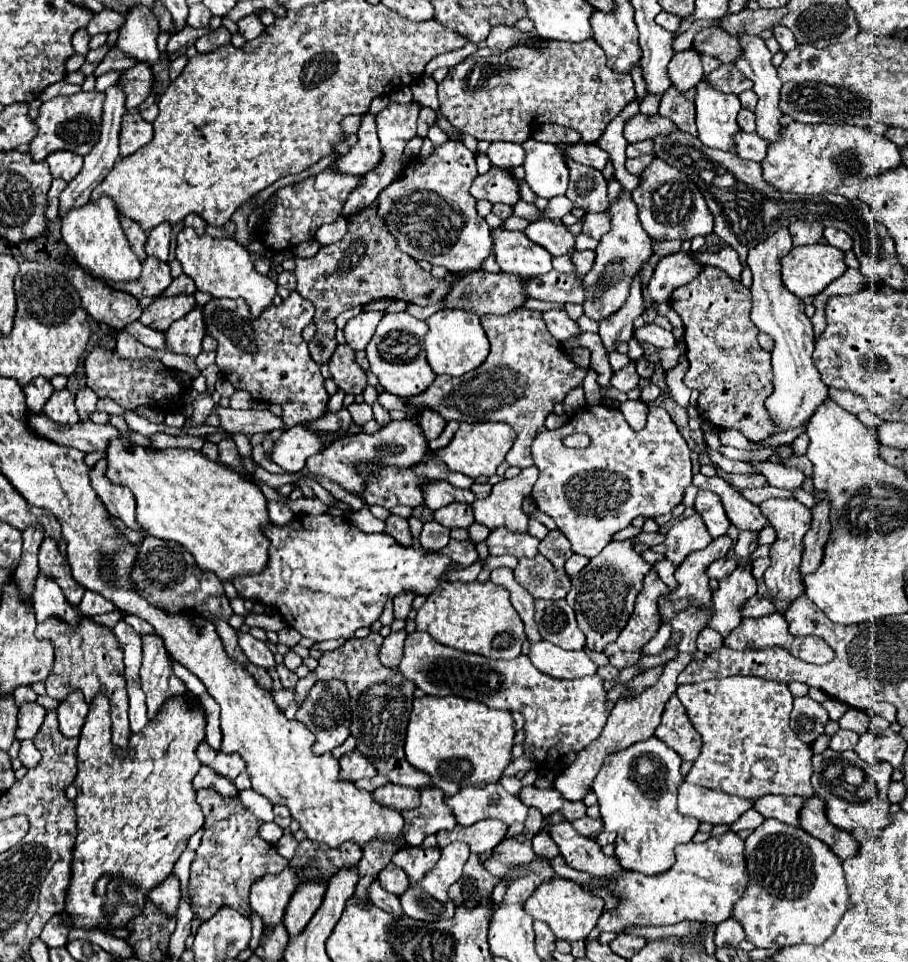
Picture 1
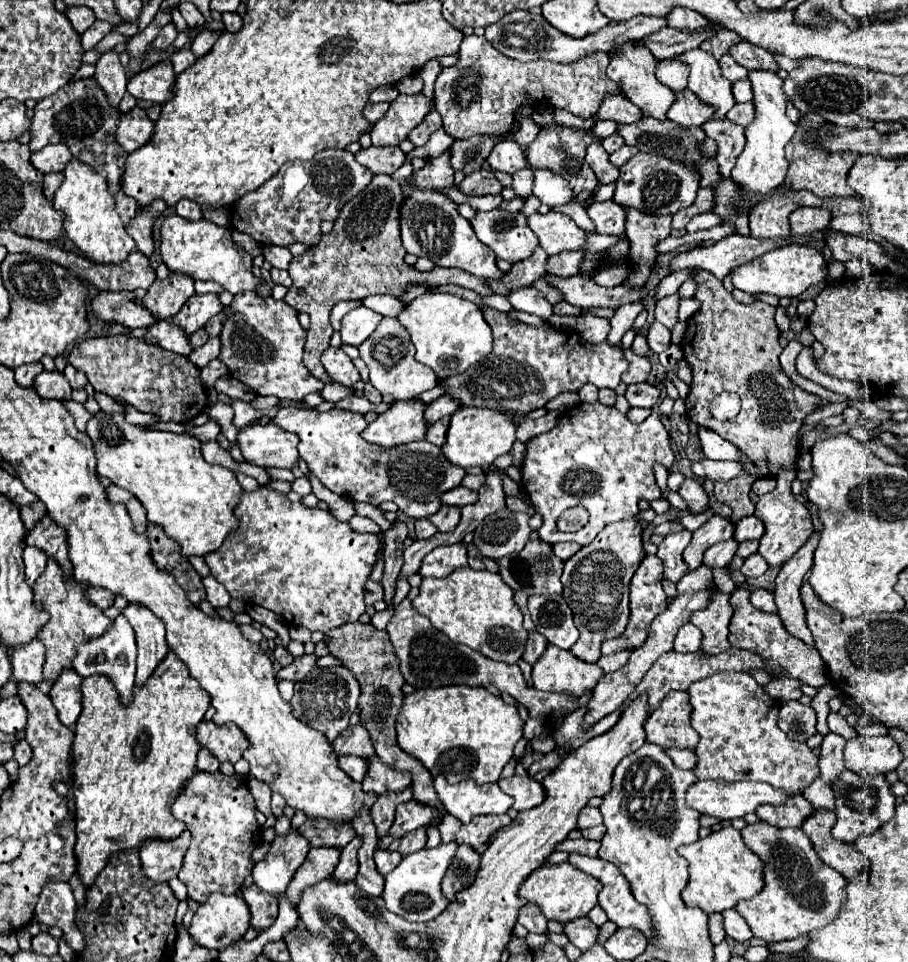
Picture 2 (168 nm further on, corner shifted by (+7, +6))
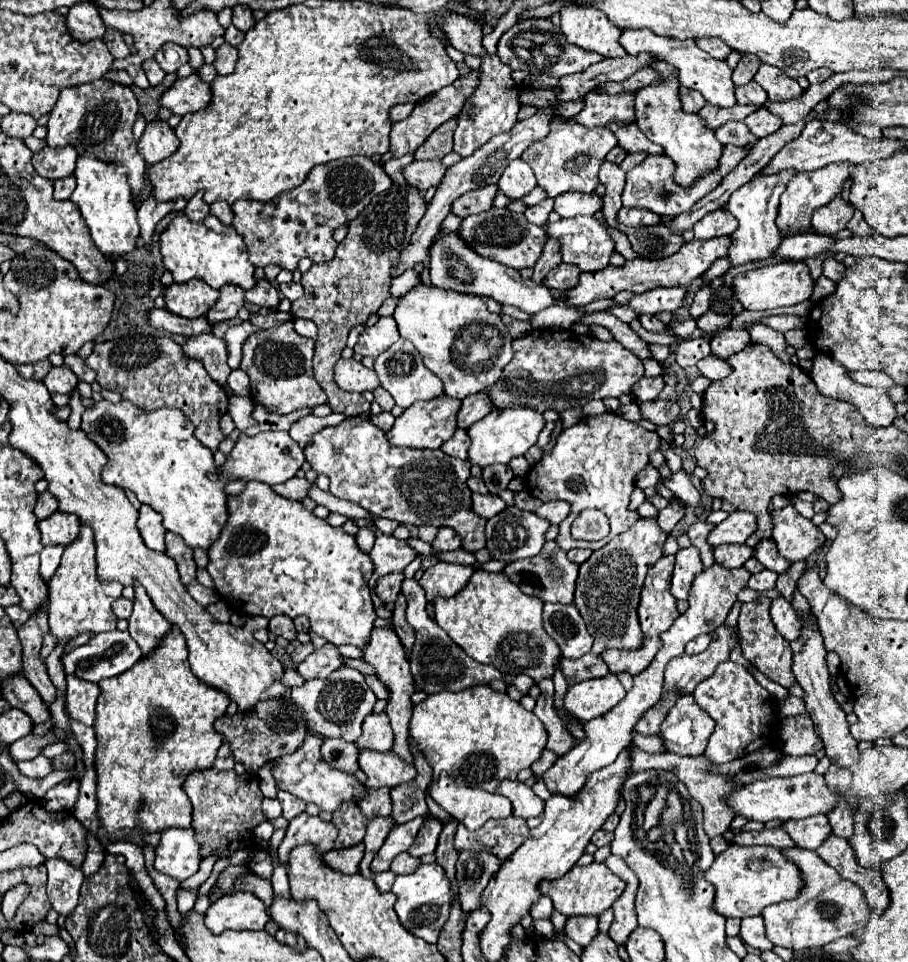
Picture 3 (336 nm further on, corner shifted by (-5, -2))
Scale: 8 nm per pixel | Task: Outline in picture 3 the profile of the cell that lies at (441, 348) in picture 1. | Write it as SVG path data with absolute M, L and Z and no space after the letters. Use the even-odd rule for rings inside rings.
M418 282L398 300L394 320L398 324L400 336L414 344L426 368L442 380L444 394L450 398L462 400L468 394L490 390L502 376L504 366L514 356L508 328L500 316L488 312L486 304L476 296ZM484 324L492 324L492 328L496 328L492 338L482 336Z

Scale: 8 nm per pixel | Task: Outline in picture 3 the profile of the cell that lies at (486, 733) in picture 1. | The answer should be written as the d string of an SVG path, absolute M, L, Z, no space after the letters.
M476 684L460 692L430 694L426 700L414 706L410 720L410 738L420 746L434 770L434 778L438 778L438 772L444 770L456 784L482 788L486 792L494 792L504 778L514 780L522 768L530 768L546 748L546 736L546 728L538 716L524 710L522 704L512 700L506 692L496 692L488 684Z

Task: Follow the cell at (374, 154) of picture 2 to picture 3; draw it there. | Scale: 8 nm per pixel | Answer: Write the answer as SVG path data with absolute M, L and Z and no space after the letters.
M436 160L428 162L412 162L404 168L404 178L408 184L418 188L420 192L426 192L428 188L436 188L446 174L446 166Z

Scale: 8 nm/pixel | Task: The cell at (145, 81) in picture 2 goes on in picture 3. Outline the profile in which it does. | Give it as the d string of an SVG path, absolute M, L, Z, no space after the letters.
M196 72L190 74L188 78L176 80L174 86L168 88L160 98L160 106L172 110L178 116L194 114L206 108L208 102L210 102L210 84L202 82Z

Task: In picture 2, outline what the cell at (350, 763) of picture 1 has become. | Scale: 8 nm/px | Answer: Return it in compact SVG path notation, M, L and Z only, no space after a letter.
M348 726L334 742L332 748L338 756L360 756L360 758L370 758L374 756L374 748L370 742L370 734L360 726Z

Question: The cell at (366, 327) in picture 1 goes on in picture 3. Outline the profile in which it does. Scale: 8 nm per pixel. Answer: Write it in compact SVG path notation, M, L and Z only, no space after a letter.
M392 316L380 318L372 328L366 328L360 338L358 344L354 346L354 352L362 354L362 356L380 356L386 348L390 348L396 340L400 338L396 322Z

